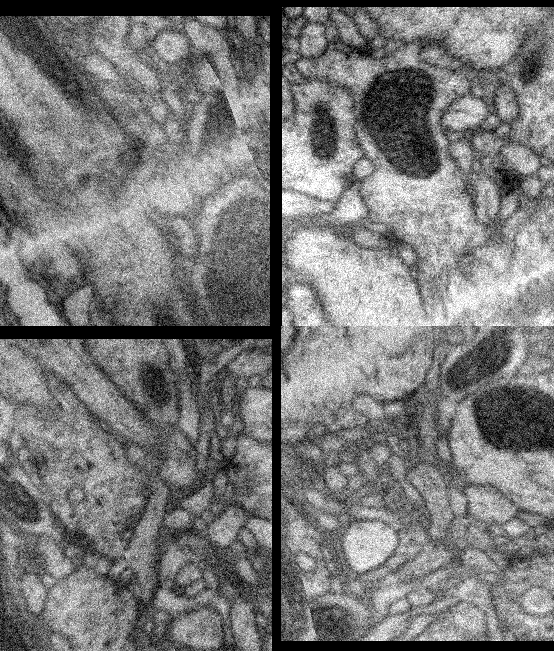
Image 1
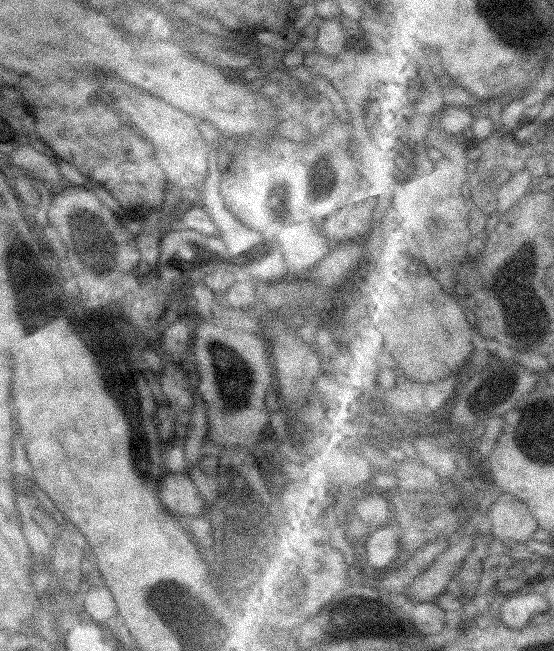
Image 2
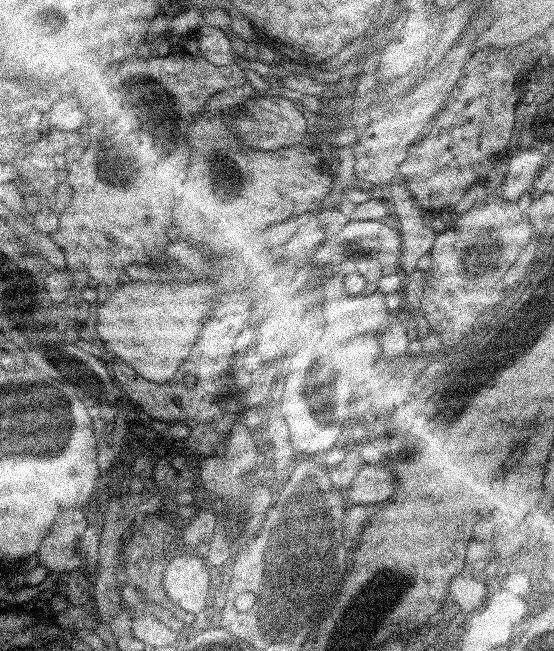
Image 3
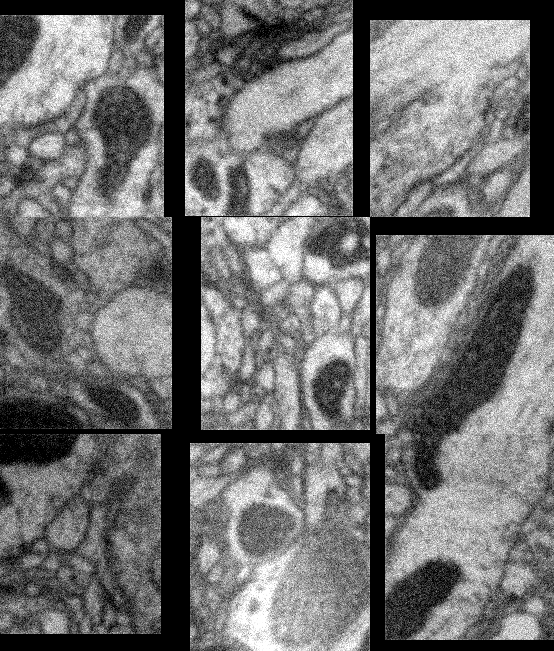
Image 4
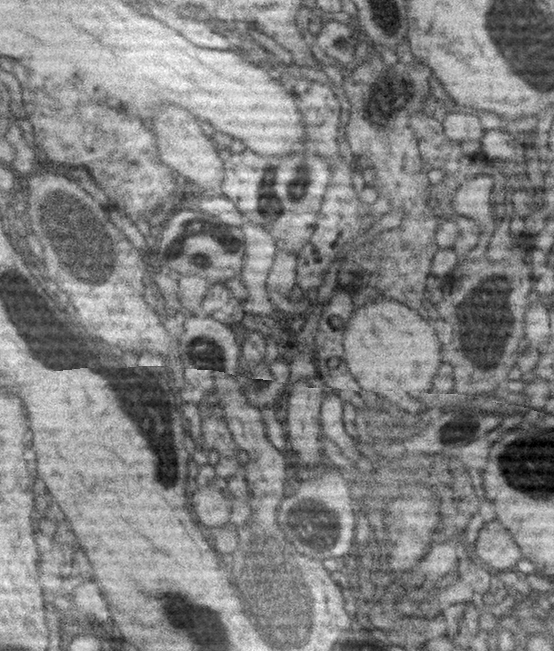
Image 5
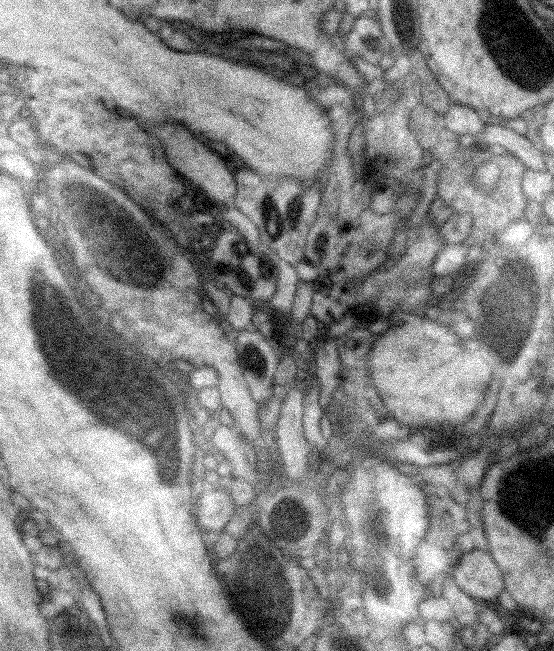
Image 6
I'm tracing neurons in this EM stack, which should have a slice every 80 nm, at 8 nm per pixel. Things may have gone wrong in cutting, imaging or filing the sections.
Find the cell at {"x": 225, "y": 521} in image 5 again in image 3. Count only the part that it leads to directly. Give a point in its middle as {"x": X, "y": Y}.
{"x": 373, "y": 483}

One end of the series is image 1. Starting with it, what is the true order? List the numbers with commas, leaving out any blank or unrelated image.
1, 3, 2, 4, 5, 6

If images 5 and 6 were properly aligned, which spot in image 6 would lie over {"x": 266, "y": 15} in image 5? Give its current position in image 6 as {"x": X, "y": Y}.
{"x": 267, "y": 19}

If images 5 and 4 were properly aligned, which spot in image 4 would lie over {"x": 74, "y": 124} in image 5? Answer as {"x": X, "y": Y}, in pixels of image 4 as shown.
{"x": 432, "y": 138}

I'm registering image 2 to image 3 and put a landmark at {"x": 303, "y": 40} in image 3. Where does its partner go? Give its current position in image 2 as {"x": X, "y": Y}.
{"x": 250, "y": 5}

